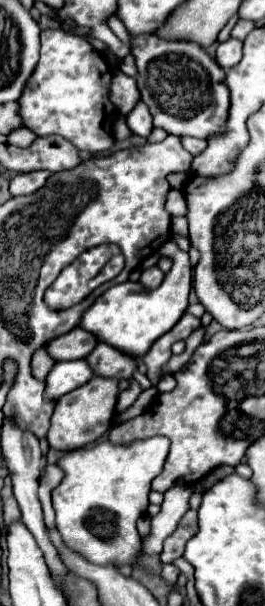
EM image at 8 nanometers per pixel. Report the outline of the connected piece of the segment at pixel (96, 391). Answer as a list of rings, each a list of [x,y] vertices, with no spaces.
[[[92,378],[84,386],[64,394],[56,402],[52,414],[52,424],[46,434],[48,446],[60,452],[68,452],[96,442],[112,426],[112,418],[116,414],[116,398],[118,398],[118,382],[110,382],[110,378]]]

